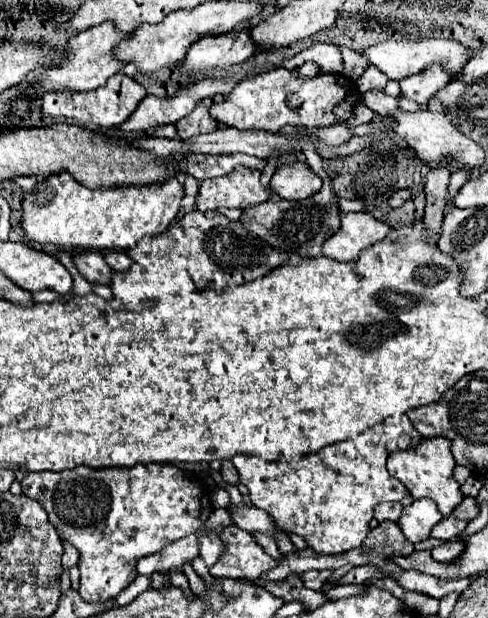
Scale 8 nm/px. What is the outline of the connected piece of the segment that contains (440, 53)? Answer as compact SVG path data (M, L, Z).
M425 38L419 42L409 42L409 40L385 40L379 42L375 46L369 46L365 50L361 50L361 54L367 58L367 62L375 68L379 68L383 74L387 74L389 80L403 80L411 74L417 74L421 70L425 70L429 64L437 62L441 66L445 66L451 74L461 72L461 68L465 66L465 46L455 42L455 40L435 40L435 38Z

